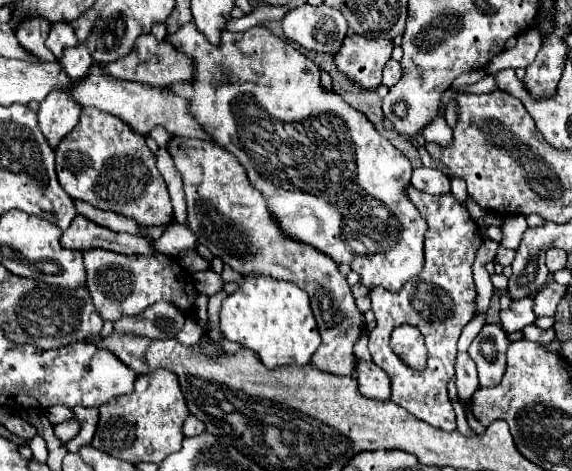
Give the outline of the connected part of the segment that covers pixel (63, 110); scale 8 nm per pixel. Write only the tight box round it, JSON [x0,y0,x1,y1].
[38,93,80,149]

